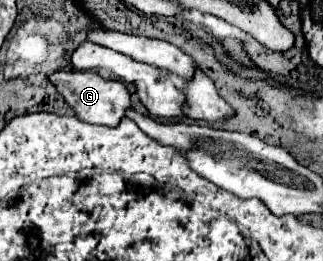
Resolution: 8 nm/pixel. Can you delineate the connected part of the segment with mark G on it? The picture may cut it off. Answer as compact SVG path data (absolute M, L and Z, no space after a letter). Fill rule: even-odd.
M56 71L48 79L64 97L66 105L74 111L74 115L86 123L114 127L124 117L124 111L130 107L130 93L126 91L124 83L114 79L106 81L96 71Z

